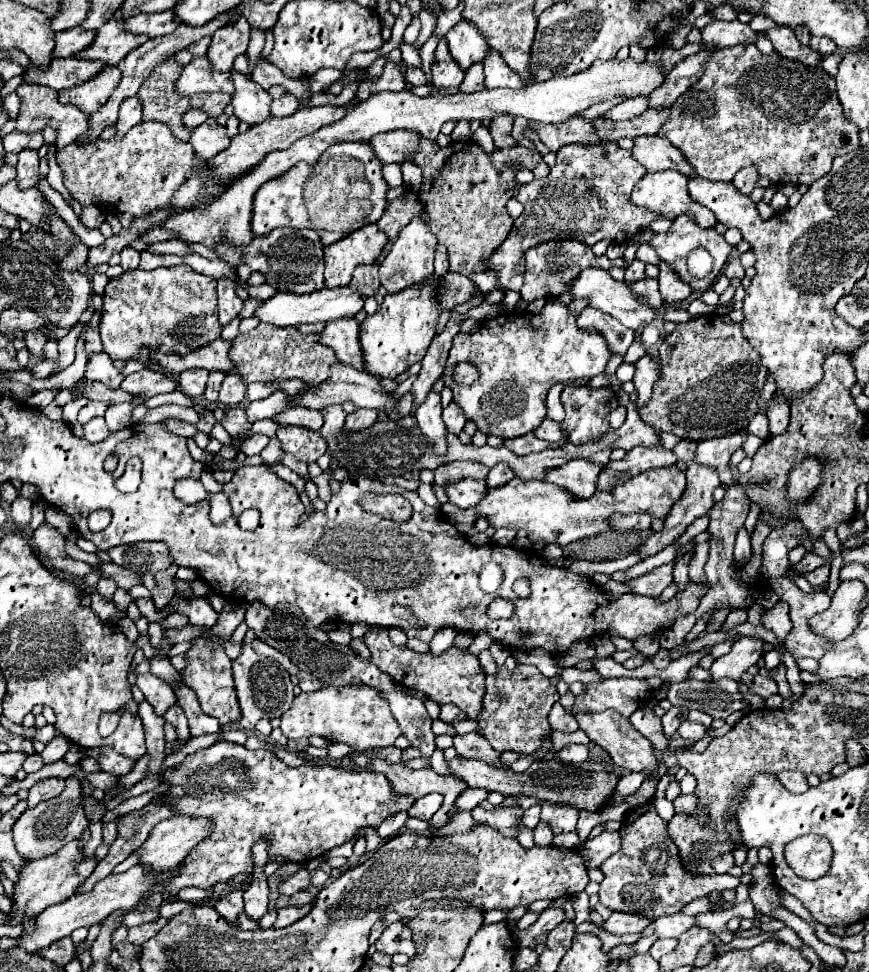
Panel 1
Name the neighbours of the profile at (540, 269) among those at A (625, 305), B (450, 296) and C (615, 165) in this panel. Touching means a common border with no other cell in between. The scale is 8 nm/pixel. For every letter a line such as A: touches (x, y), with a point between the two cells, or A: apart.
A: touches (581, 270)
B: apart
C: touches (542, 243)

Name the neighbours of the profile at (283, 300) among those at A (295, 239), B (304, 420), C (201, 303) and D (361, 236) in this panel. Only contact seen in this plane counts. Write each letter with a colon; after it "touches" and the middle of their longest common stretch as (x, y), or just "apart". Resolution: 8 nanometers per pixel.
A: touches (301, 294)
B: apart
C: apart
D: touches (337, 286)

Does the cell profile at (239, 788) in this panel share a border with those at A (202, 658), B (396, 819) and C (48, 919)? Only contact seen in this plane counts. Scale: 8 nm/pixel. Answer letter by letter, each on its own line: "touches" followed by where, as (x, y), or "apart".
A: apart
B: touches (390, 815)
C: touches (162, 880)

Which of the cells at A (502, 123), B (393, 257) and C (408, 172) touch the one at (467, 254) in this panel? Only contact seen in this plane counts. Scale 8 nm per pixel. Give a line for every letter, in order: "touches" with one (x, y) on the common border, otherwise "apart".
A: touches (506, 147)
B: touches (431, 232)
C: touches (421, 173)

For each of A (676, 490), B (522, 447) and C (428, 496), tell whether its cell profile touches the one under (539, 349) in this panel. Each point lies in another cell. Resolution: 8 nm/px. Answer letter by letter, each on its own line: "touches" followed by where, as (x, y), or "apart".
A: apart
B: touches (518, 435)
C: apart

